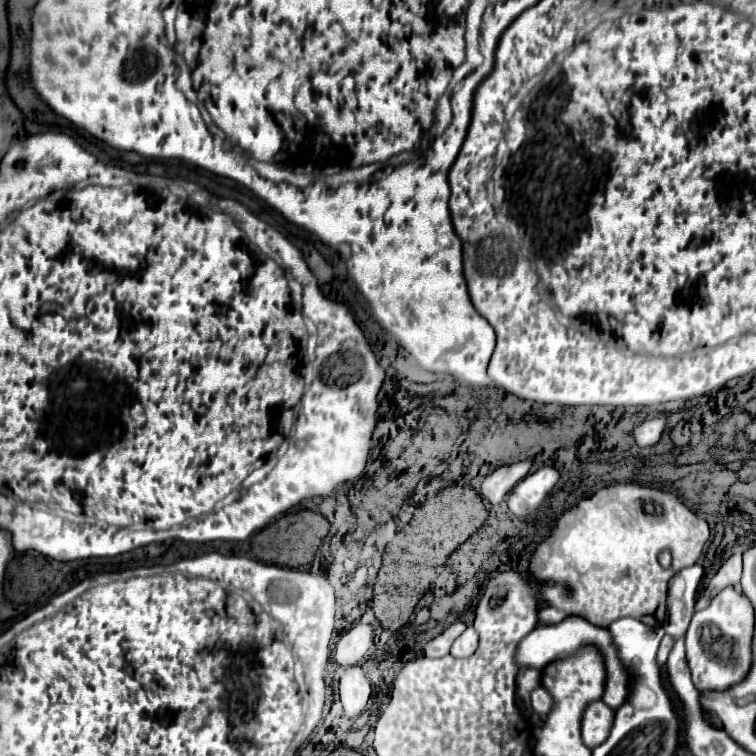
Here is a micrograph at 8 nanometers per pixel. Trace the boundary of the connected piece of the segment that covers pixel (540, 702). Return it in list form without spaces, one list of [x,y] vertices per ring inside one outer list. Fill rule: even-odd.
[[[538,686],[534,692],[532,692],[532,708],[540,714],[540,716],[546,716],[552,708],[552,698],[550,694],[546,694],[546,690],[542,686]]]

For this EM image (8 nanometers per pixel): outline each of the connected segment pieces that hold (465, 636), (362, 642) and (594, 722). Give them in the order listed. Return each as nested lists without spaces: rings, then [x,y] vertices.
[[[468,626],[462,632],[462,636],[452,644],[450,654],[454,658],[468,658],[468,656],[472,656],[476,652],[476,648],[478,648],[478,634],[476,634],[476,630],[472,626]]]
[[[356,624],[348,634],[344,634],[338,642],[336,642],[336,650],[334,650],[334,662],[340,668],[354,668],[358,666],[366,652],[372,646],[372,626],[368,624]]]
[[[602,700],[592,702],[586,710],[584,710],[584,718],[582,718],[582,740],[588,748],[600,746],[602,742],[606,742],[606,738],[610,736],[614,724],[614,710],[610,706],[606,706]]]

